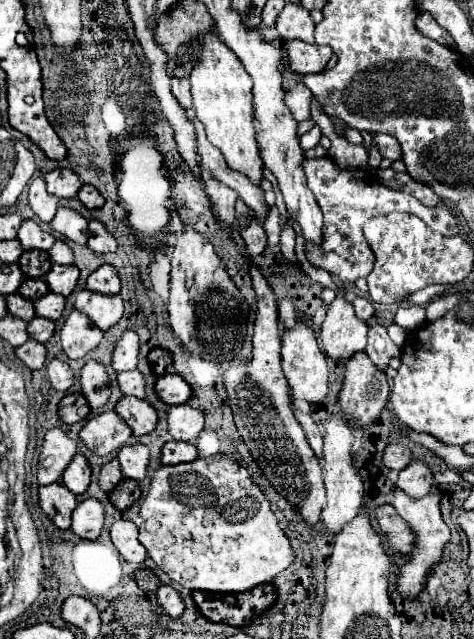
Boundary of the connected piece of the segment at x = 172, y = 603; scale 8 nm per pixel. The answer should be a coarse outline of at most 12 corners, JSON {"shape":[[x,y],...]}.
{"shape":[[159,586],[155,596],[169,618],[183,614],[183,602],[171,586]]}

